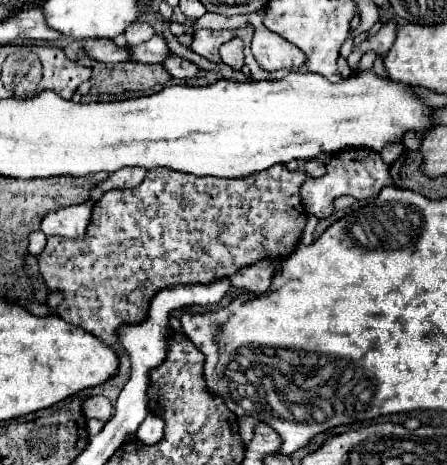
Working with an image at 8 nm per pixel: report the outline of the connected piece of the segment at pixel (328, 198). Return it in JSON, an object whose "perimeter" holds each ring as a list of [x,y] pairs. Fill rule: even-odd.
{"perimeter":[[[347,148],[337,154],[327,164],[327,172],[323,178],[307,178],[301,186],[301,198],[305,204],[305,210],[309,214],[315,214],[318,219],[324,219],[333,212],[333,200],[341,194],[349,194],[357,200],[365,200],[371,196],[377,196],[381,188],[391,184],[389,168],[381,160],[379,152],[369,150],[369,148]]]}

